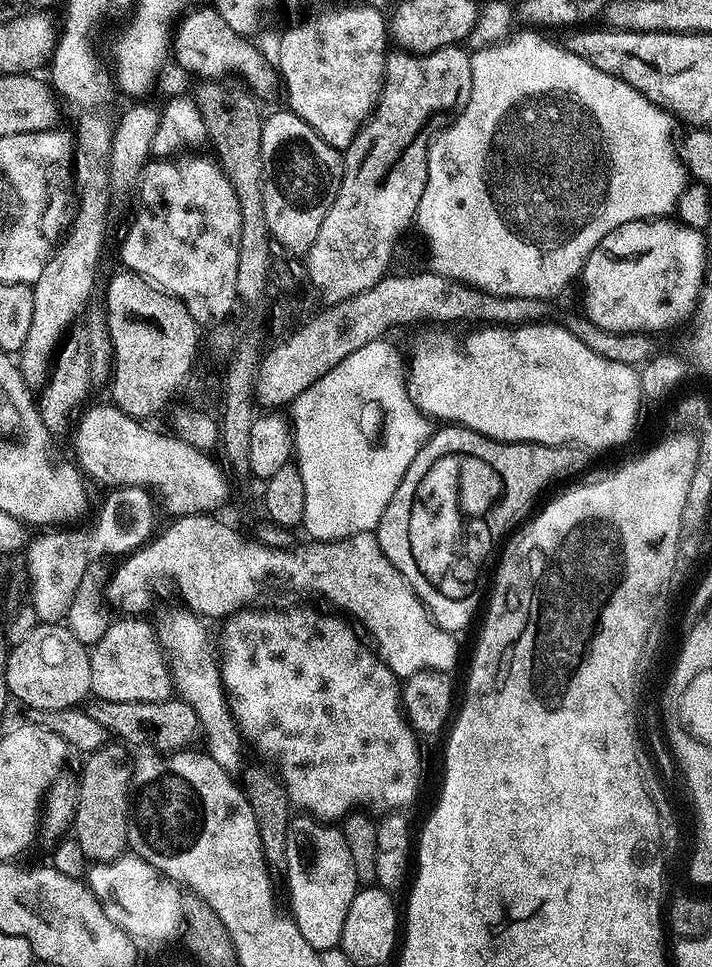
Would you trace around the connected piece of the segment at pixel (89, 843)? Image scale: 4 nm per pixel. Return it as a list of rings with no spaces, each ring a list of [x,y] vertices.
[[[108,744],[91,753],[79,775],[79,802],[72,834],[77,838],[87,861],[112,862],[125,853],[130,831],[130,772],[120,749]]]

